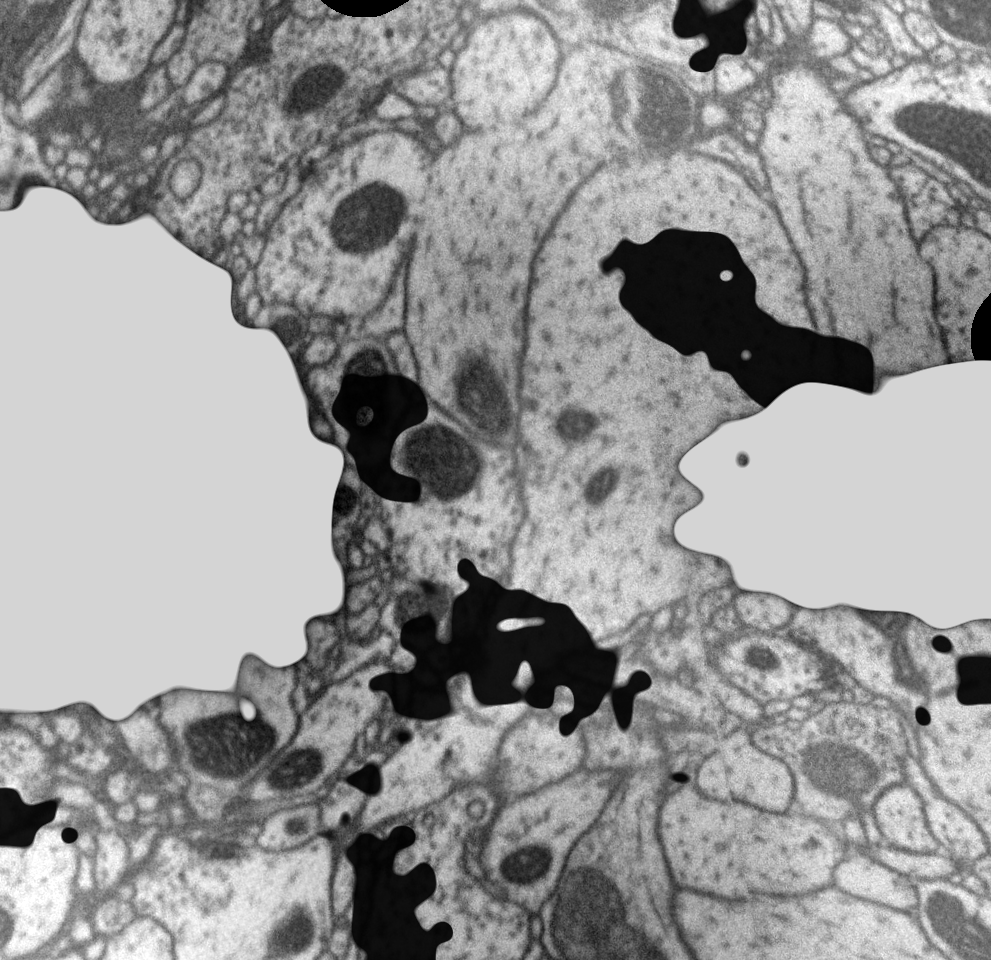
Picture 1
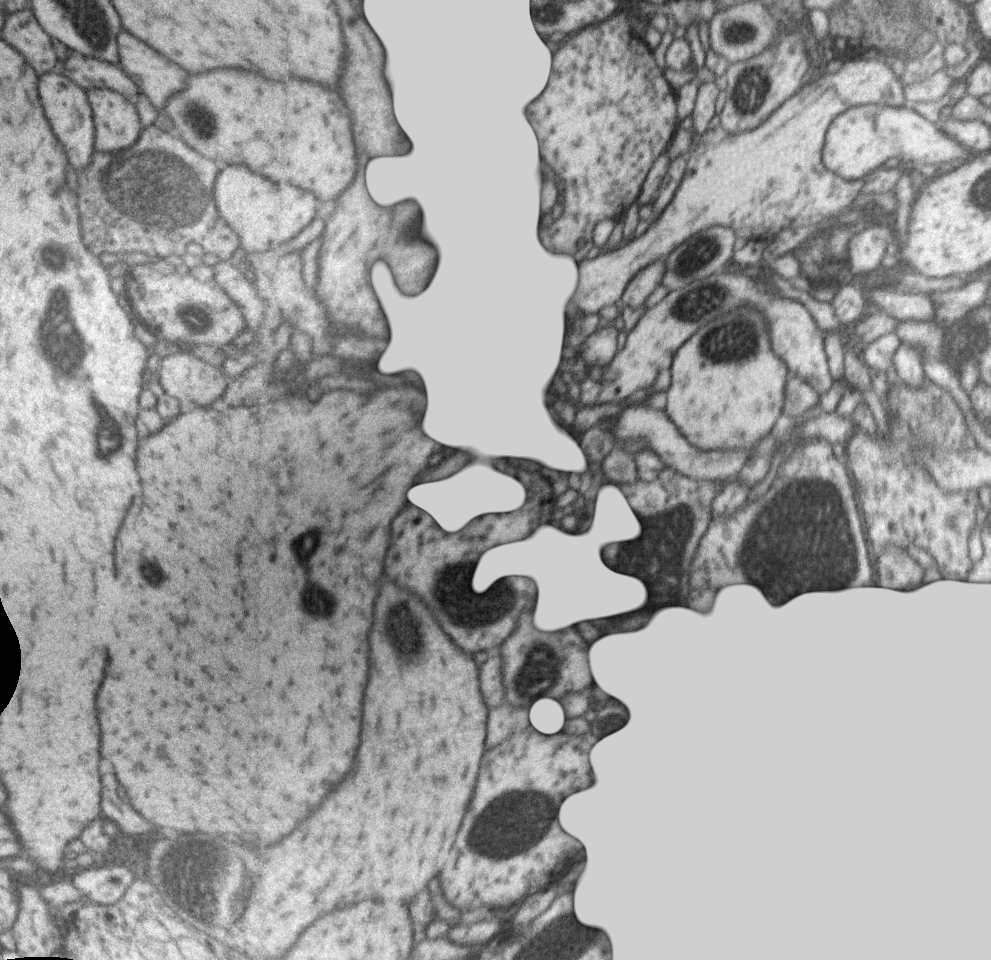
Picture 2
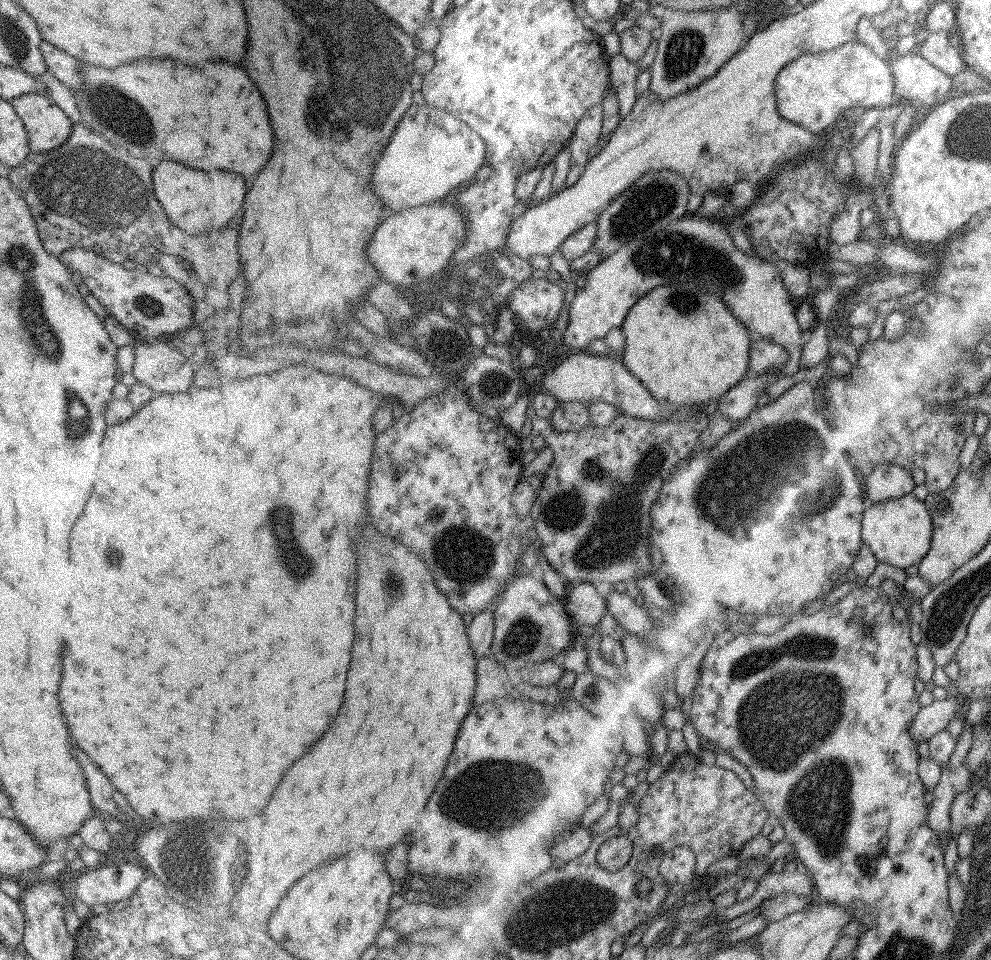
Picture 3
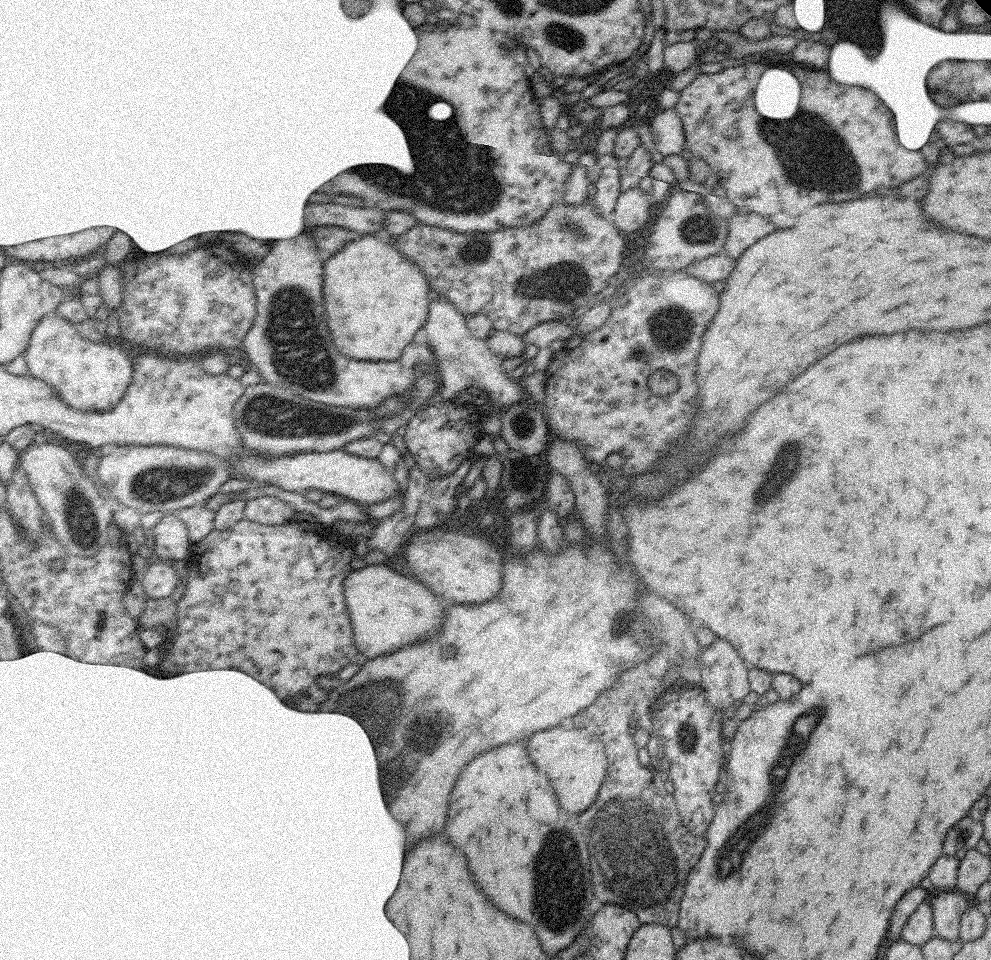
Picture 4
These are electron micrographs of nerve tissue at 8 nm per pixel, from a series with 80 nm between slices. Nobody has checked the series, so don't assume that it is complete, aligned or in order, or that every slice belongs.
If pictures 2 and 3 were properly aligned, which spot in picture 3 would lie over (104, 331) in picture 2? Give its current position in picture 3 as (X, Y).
(77, 328)

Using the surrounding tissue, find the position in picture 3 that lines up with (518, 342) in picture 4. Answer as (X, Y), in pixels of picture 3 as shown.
(554, 431)

